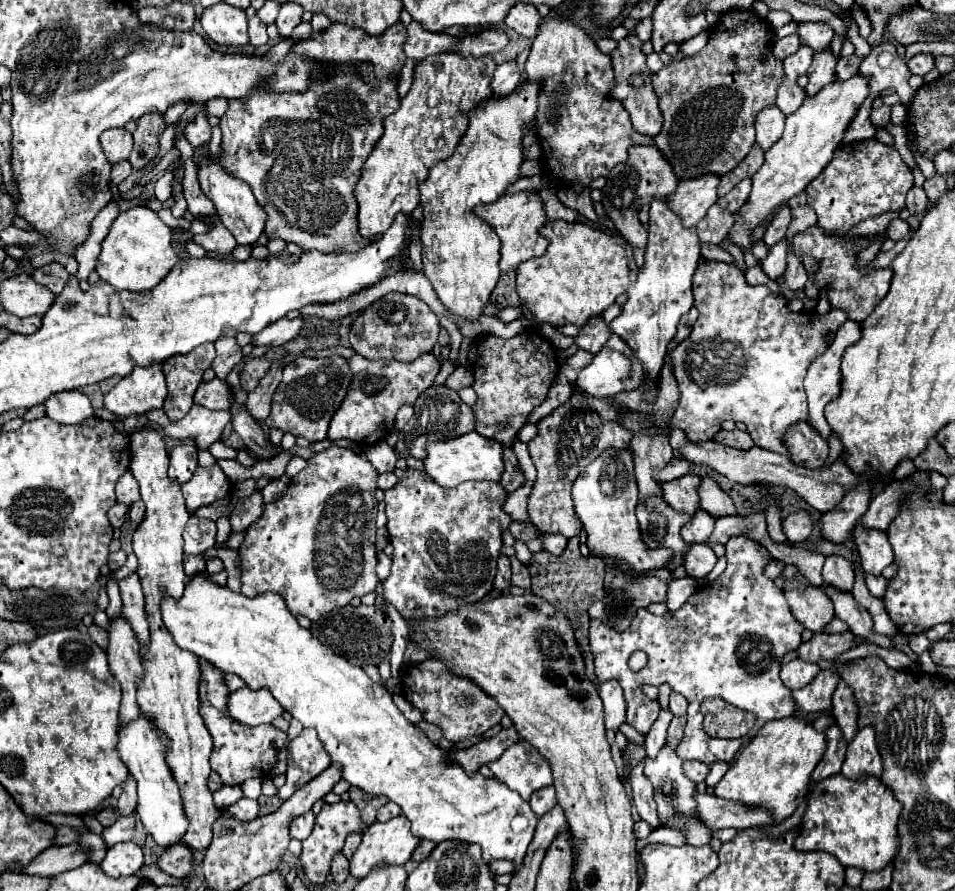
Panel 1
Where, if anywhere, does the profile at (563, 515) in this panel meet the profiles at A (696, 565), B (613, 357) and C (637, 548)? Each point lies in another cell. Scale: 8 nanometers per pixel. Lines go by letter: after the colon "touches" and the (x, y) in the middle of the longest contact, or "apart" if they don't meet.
A: apart
B: touches (588, 396)
C: touches (580, 472)

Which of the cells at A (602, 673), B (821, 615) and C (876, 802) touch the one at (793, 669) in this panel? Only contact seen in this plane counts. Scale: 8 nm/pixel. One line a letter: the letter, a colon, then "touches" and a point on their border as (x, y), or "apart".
A: touches (782, 680)
B: apart
C: apart

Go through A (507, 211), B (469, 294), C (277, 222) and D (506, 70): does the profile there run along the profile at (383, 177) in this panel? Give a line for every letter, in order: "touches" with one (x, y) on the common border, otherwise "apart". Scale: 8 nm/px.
A: apart
B: touches (455, 148)
C: touches (361, 171)
D: touches (490, 81)

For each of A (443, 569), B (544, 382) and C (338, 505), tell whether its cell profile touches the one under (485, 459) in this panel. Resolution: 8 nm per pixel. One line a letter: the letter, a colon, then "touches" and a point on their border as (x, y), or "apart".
A: touches (458, 484)
B: touches (489, 437)
C: apart

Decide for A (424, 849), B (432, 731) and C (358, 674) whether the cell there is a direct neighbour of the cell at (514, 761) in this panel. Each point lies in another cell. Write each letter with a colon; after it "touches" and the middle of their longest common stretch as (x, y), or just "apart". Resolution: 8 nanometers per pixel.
A: apart
B: apart
C: touches (511, 789)

